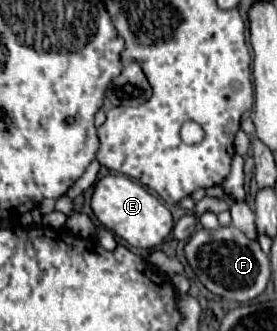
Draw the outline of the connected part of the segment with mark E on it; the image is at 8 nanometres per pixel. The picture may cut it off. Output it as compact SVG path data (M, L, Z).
M122 174L106 176L94 184L92 210L94 216L108 230L112 230L122 242L128 242L128 246L134 246L138 250L150 250L158 246L174 228L170 210L156 196L152 196L142 184Z

